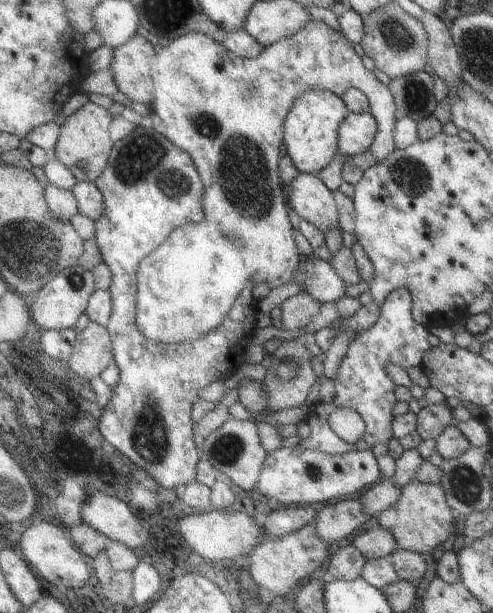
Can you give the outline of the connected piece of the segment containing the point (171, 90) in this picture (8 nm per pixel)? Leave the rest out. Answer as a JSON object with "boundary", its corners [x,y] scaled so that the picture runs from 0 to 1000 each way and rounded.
{"boundary":[[[629,33],[609,49],[594,54],[590,59],[566,64],[562,69],[542,73],[531,86],[525,86],[513,95],[485,95],[458,83],[456,77],[448,75],[438,60],[426,60],[402,52],[381,52],[349,62],[341,73],[333,73],[325,82],[304,95],[302,121],[306,129],[306,171],[308,181],[316,191],[329,197],[333,217],[329,220],[361,238],[365,245],[375,246],[387,258],[400,284],[404,285],[408,300],[412,302],[412,359],[398,364],[375,364],[373,369],[361,369],[351,374],[300,416],[294,416],[282,427],[274,442],[274,460],[278,468],[276,476],[276,507],[274,507],[274,532],[290,548],[314,558],[347,561],[357,558],[375,558],[377,555],[396,555],[408,551],[416,543],[430,540],[462,511],[462,506],[473,499],[475,489],[489,478],[493,470],[509,460],[511,463],[538,460],[548,473],[564,468],[574,462],[588,462],[594,455],[596,440],[611,419],[600,398],[592,388],[592,367],[584,359],[584,341],[578,331],[576,302],[572,302],[562,284],[562,269],[568,259],[568,235],[574,233],[574,194],[584,184],[592,166],[609,153],[617,153],[625,147],[661,147],[677,155],[690,158],[700,152],[702,145],[718,144],[732,148],[746,166],[746,183],[757,188],[763,199],[763,214],[757,220],[757,228],[746,238],[746,246],[771,263],[781,258],[801,241],[797,232],[795,212],[801,204],[801,165],[791,152],[791,147],[777,139],[755,117],[742,114],[734,108],[730,93],[714,82],[710,69],[692,55],[690,49],[665,44],[653,34]]]}

